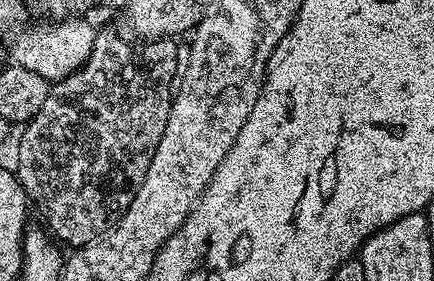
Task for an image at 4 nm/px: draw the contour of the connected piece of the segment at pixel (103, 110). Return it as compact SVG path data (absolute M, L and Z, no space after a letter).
M99 29L84 66L68 78L55 81L48 98L44 98L44 106L40 106L40 114L21 129L16 167L18 181L27 197L46 211L44 224L55 241L70 244L71 249L93 244L118 225L118 219L128 210L132 198L136 198L136 190L140 190L140 182L144 182L144 174L148 174L152 154L156 154L156 146L160 146L160 138L164 138L164 126L168 126L170 101L178 78L179 45L169 37L139 45L114 30Z

